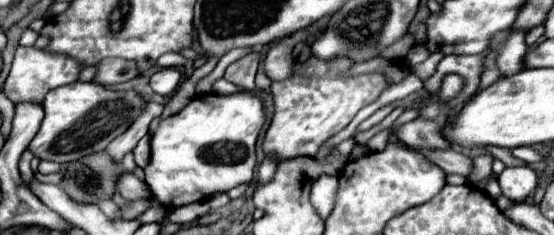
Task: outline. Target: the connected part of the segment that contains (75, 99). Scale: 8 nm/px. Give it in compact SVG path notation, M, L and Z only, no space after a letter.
M75 81L63 87L57 87L47 93L43 109L45 119L41 123L39 133L33 137L29 149L47 161L69 163L77 161L85 155L105 151L105 147L121 133L129 129L129 125L145 111L147 99L129 89L129 91L111 91L99 83L83 83Z

